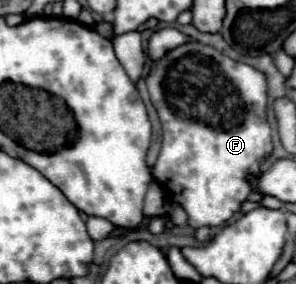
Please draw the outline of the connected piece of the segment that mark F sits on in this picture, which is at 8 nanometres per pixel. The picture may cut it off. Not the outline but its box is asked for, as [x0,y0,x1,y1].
[147,41,273,229]

